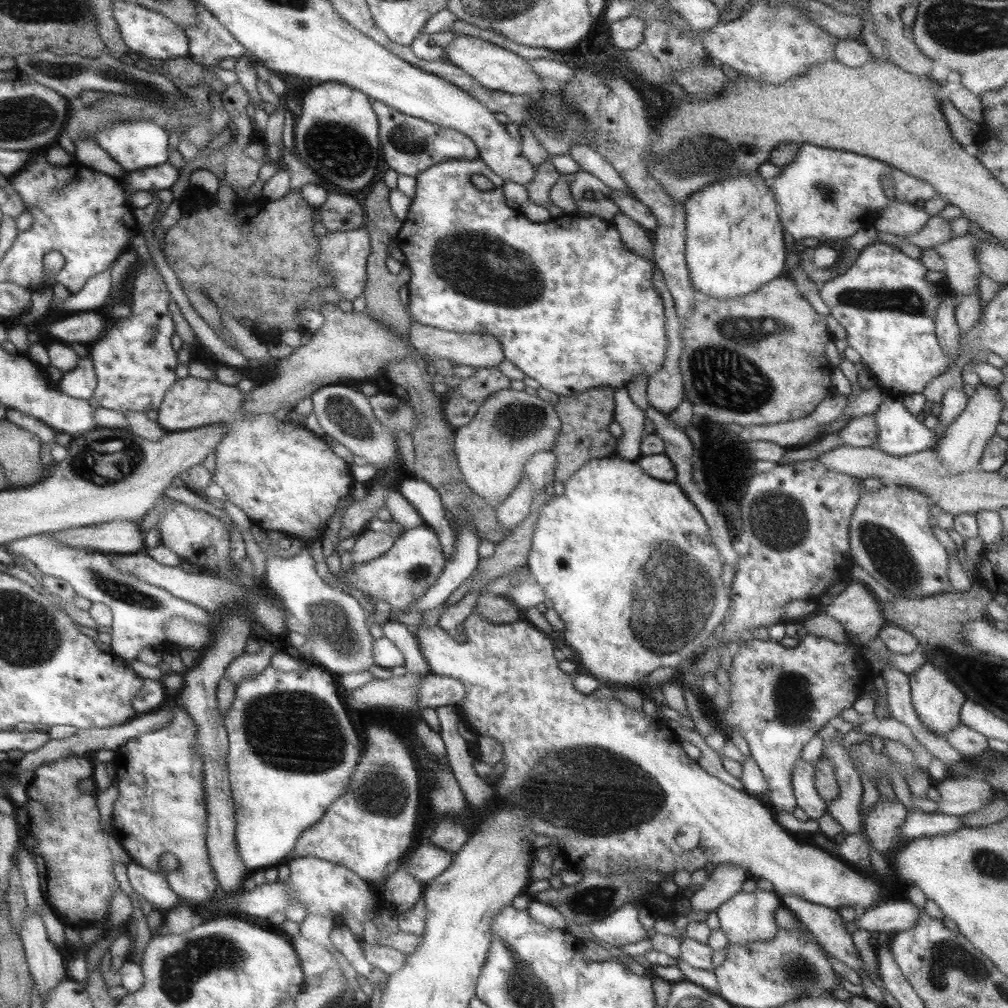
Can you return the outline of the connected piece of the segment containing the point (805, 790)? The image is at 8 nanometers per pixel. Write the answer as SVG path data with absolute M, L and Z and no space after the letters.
M799 756L795 761L794 769L791 773L796 806L801 808L809 819L816 820L824 814L827 808L814 787L813 775L814 762L805 763Z

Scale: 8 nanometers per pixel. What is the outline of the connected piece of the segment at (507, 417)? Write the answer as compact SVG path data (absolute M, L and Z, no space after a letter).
M507 387L505 389L498 390L497 392L491 393L477 409L477 412L473 415L473 418L465 425L454 429L454 452L456 453L456 460L459 466L459 471L461 476L463 476L463 481L467 484L467 487L471 489L476 496L479 496L483 501L490 505L491 507L497 507L499 504L503 503L507 497L509 497L512 491L521 477L521 472L523 472L523 467L527 463L527 459L533 456L535 452L550 451L551 447L555 444L556 438L558 437L560 431L560 420L556 415L554 406L550 402L546 402L541 398L537 397L536 394L529 390L517 391Z

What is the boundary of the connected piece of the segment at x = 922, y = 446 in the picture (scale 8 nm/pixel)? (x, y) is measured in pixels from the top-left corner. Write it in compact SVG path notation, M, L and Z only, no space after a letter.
M887 394L873 414L878 428L878 450L899 457L937 447L939 440L934 438L932 429L925 428L915 415L907 412L902 396Z

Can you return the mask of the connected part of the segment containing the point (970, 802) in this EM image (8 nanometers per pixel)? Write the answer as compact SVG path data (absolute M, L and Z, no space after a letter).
M947 777L936 782L934 787L940 796L935 800L937 813L952 815L981 810L986 804L986 798L994 794L991 785L978 777Z

